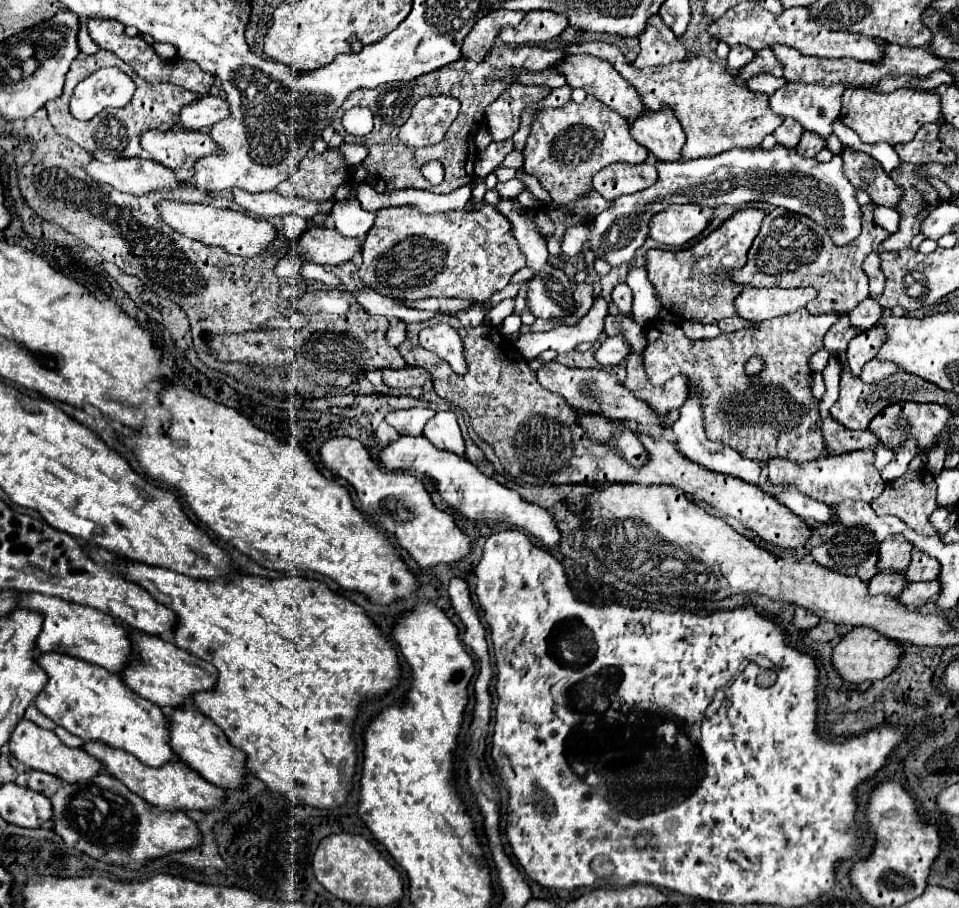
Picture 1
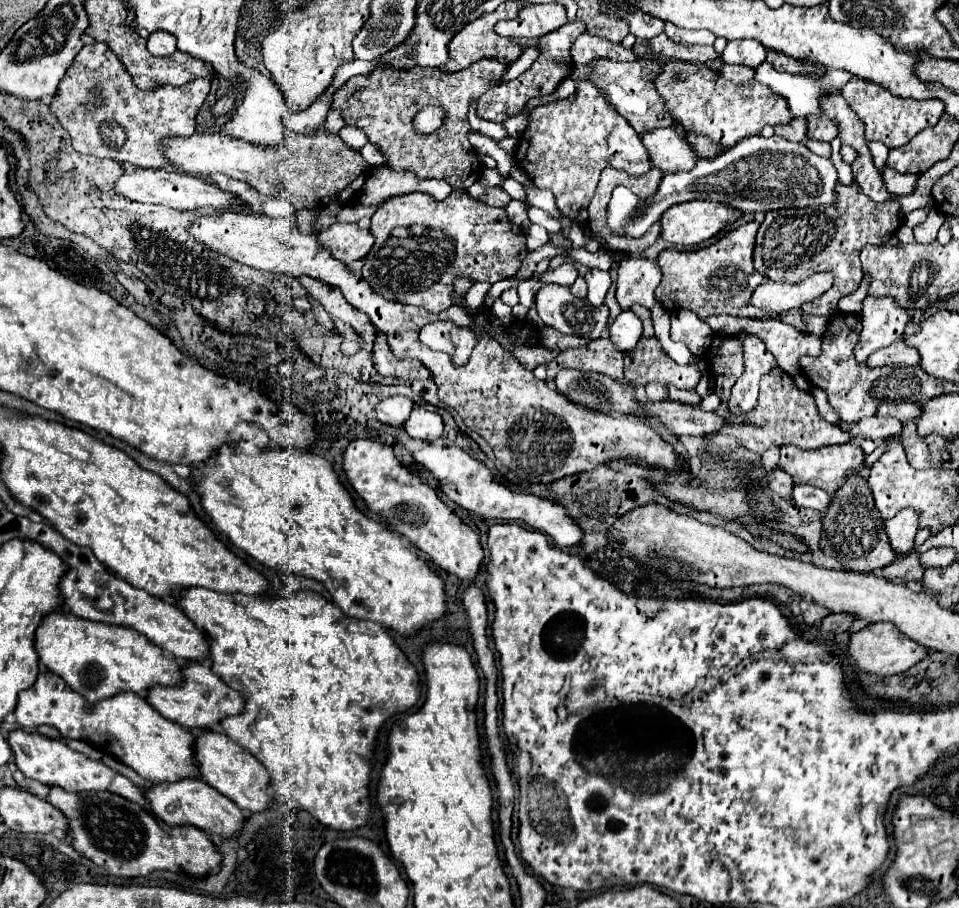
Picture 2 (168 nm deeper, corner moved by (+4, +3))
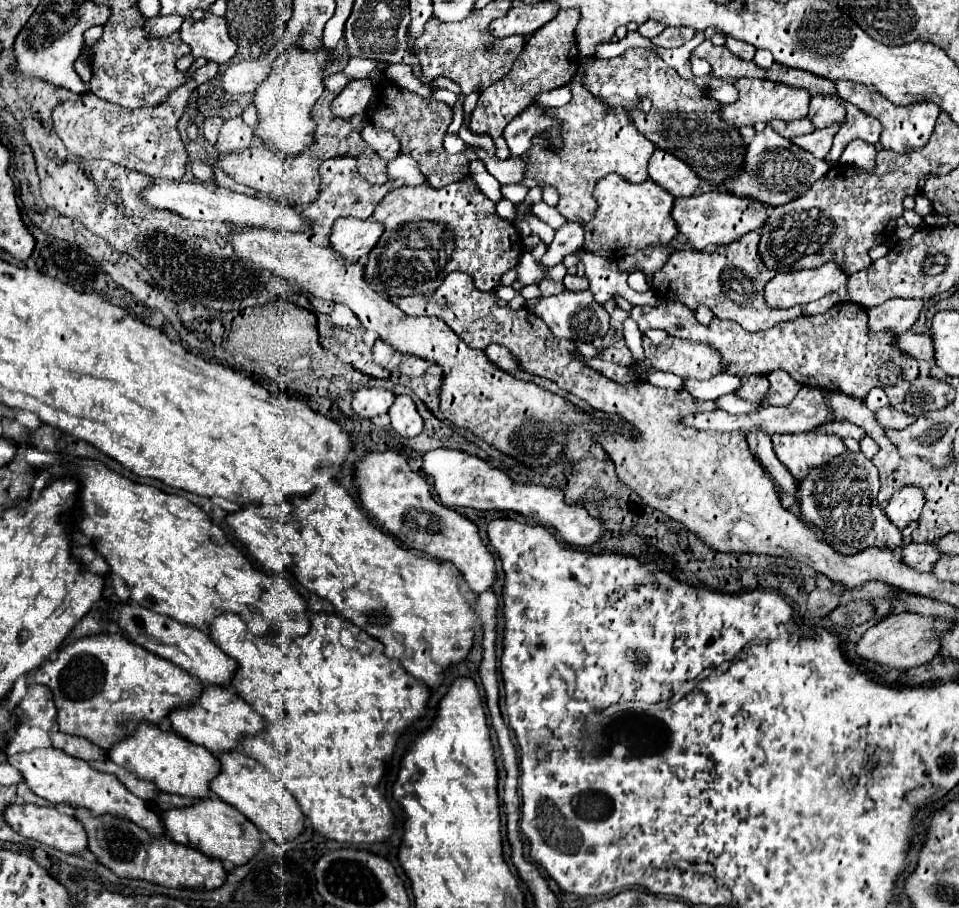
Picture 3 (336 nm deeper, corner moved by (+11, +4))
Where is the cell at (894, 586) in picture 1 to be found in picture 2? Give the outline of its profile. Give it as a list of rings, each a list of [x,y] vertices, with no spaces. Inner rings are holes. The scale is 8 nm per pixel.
[[[915,552],[901,556],[899,560],[889,564],[887,568],[883,568],[883,576],[893,582],[909,582],[909,580],[919,582],[923,578],[923,572],[925,572],[925,568],[919,560],[919,554],[915,554]]]

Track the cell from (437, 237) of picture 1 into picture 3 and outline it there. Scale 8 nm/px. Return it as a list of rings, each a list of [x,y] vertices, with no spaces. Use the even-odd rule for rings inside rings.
[[[460,179],[446,187],[434,189],[428,183],[418,187],[398,187],[392,189],[374,209],[374,219],[384,223],[384,233],[376,247],[368,255],[364,269],[366,281],[384,297],[410,297],[410,295],[432,295],[442,279],[452,271],[466,271],[472,275],[480,291],[492,291],[500,277],[514,269],[524,251],[524,239],[512,221],[496,215],[496,205],[468,179]]]

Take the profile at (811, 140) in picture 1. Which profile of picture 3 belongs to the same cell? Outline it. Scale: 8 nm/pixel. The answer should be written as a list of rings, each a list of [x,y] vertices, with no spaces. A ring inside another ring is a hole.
[[[814,95],[810,99],[810,111],[808,111],[808,119],[814,123],[816,129],[824,129],[824,127],[832,127],[834,123],[844,125],[846,119],[846,111],[844,107],[828,97],[828,95]]]

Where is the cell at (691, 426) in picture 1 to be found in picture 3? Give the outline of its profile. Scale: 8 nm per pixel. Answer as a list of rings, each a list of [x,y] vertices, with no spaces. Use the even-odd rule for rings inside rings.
[[[722,395],[722,397],[718,397],[714,403],[716,403],[718,409],[724,409],[724,411],[728,411],[728,413],[748,413],[748,411],[758,409],[758,405],[740,401],[740,399],[734,397],[734,395]]]

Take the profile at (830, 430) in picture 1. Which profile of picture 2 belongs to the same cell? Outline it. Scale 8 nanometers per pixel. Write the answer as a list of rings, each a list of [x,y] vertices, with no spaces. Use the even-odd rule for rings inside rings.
[[[871,416],[863,418],[859,424],[847,424],[841,422],[841,428],[847,428],[847,432],[855,432],[855,438],[871,438],[871,440],[883,440],[887,436],[897,436],[903,430],[903,424],[891,416]]]

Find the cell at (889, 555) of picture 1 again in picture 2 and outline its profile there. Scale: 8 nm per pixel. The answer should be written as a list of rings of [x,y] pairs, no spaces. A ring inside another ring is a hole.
[[[905,508],[885,522],[885,530],[895,552],[901,552],[901,554],[911,552],[915,544],[915,534],[919,528],[917,520],[919,520],[919,514],[913,508]]]

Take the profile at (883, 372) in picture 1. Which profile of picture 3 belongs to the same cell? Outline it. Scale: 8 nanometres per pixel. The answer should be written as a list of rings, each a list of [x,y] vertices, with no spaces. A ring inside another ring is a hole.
[[[906,331],[906,333],[898,335],[894,341],[896,341],[894,345],[902,353],[912,355],[914,359],[922,359],[922,361],[932,359],[932,339],[930,339],[930,335],[916,335],[912,331]]]

